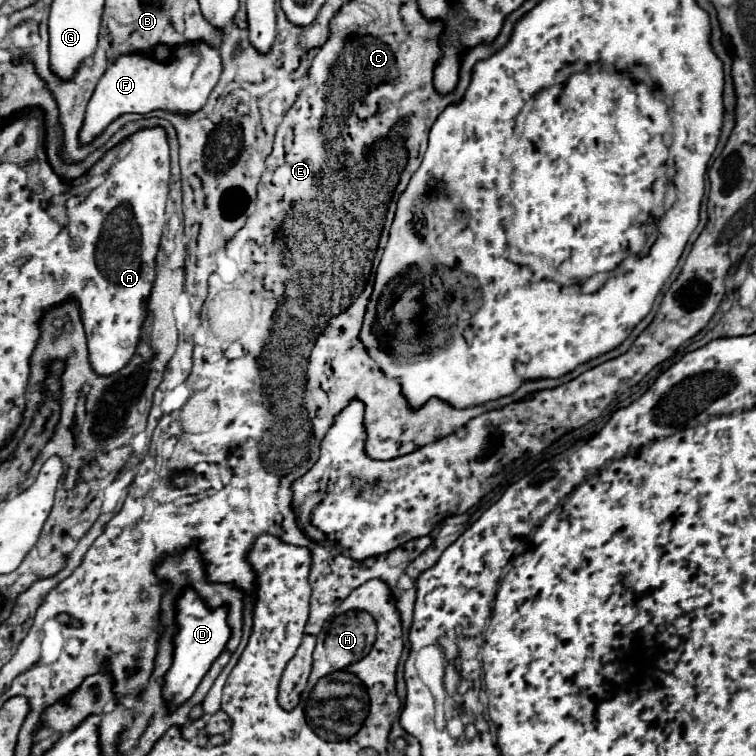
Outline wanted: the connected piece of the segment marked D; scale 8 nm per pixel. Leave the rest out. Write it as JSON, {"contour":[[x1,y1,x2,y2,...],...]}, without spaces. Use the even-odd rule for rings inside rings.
{"contour":[[184,588,182,596,176,602,176,610,178,610,176,622,180,630,174,638,174,662,166,674,166,684,162,690,170,708,176,708,178,704,186,702,194,694,200,680,204,678,212,662,218,658,218,654,224,650,230,638,230,628,226,624,226,612,228,612,226,606,220,606,214,610,208,608,192,588]]}

